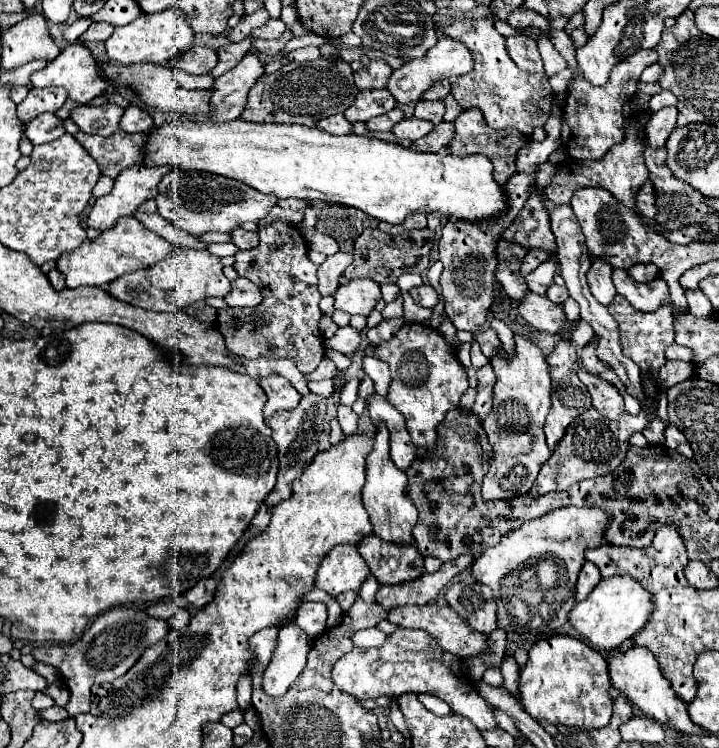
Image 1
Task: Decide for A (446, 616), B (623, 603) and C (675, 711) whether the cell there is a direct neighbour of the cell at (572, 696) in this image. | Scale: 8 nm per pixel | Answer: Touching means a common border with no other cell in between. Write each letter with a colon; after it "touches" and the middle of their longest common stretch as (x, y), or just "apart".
A: apart
B: touches (594, 647)
C: touches (607, 669)

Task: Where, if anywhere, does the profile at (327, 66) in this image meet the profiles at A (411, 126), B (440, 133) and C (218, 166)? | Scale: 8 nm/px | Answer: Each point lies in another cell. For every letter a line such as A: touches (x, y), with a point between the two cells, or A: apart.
A: apart
B: apart
C: touches (278, 122)

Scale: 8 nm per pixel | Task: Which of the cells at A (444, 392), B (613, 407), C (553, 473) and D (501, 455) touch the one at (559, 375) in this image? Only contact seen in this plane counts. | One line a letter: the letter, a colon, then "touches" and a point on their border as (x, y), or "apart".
A: apart
B: touches (585, 386)
C: touches (568, 426)
D: touches (549, 406)

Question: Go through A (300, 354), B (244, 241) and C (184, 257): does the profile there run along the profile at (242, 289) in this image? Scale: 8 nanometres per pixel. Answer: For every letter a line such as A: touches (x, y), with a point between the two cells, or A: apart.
A: touches (256, 286)
B: apart
C: touches (230, 290)

